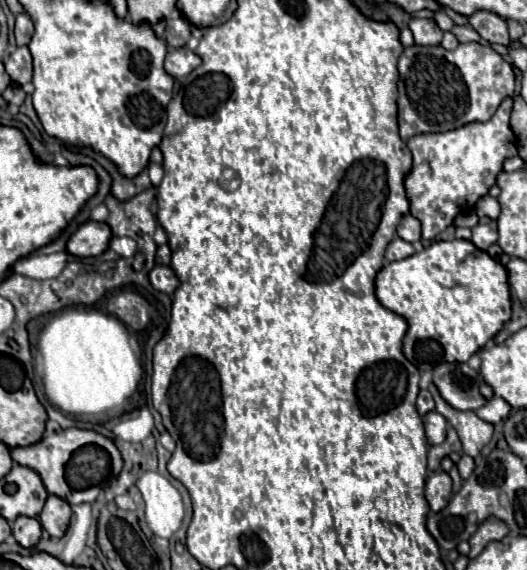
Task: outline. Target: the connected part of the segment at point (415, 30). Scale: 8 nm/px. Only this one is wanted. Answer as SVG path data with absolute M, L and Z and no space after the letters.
M412 19L408 27L414 35L416 45L422 45L422 47L440 45L440 41L442 41L440 27L436 27L436 23L432 23L430 19Z

